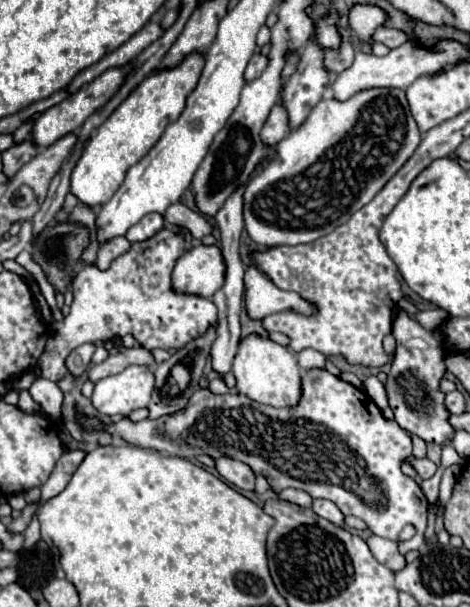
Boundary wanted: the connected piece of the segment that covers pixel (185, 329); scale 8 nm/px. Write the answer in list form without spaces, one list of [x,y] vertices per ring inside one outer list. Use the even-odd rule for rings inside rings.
[[[161,229],[155,237],[133,243],[131,249],[117,257],[107,271],[99,271],[95,265],[85,265],[73,279],[73,303],[69,307],[69,313],[63,321],[55,323],[53,335],[49,343],[45,345],[45,351],[39,359],[39,373],[41,377],[49,381],[61,381],[67,373],[65,359],[69,357],[69,351],[77,349],[83,343],[97,343],[97,341],[111,341],[119,339],[127,333],[135,337],[139,345],[145,349],[165,349],[165,351],[177,351],[189,343],[189,339],[197,339],[205,335],[205,331],[217,323],[217,307],[211,299],[195,297],[195,295],[181,295],[171,289],[171,271],[175,267],[175,261],[183,255],[183,233],[181,231],[169,231]]]

